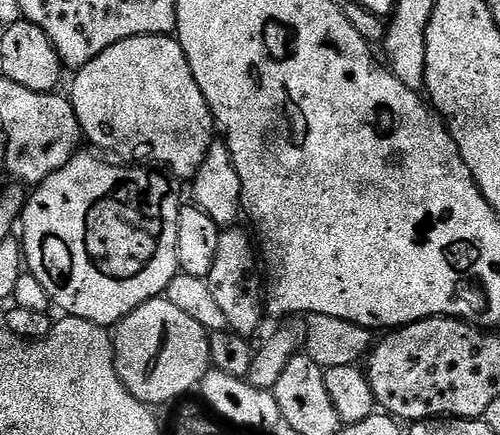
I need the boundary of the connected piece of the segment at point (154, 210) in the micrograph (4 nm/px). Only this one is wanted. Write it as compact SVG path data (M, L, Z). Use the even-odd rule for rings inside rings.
M77 151L76 155L69 158L64 168L50 174L50 178L46 178L41 184L31 189L18 221L18 239L24 246L24 262L27 271L34 278L38 278L38 282L42 282L42 290L46 290L49 301L55 307L57 304L61 308L61 313L77 316L86 322L94 322L101 326L115 326L138 306L142 306L148 300L163 297L168 291L170 282L178 275L180 266L178 262L178 214L182 207L182 199L180 200L175 186L172 185L173 177L163 171L153 170L148 166L125 166L120 162L107 164L106 161L91 156L91 154L96 155L91 151L88 151L89 153L84 151Z

